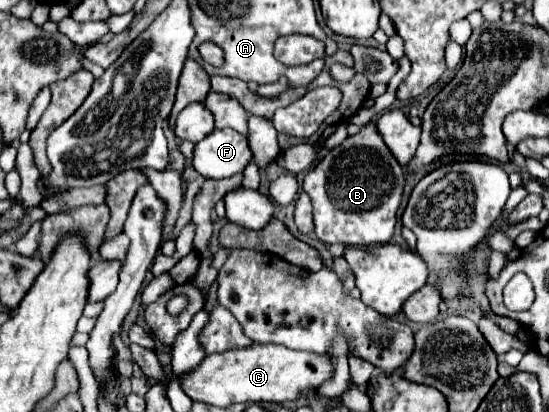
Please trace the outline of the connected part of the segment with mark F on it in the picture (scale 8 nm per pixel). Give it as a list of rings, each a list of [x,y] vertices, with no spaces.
[[[231,128],[213,130],[193,148],[193,168],[203,178],[229,178],[243,172],[251,158],[249,142]]]

